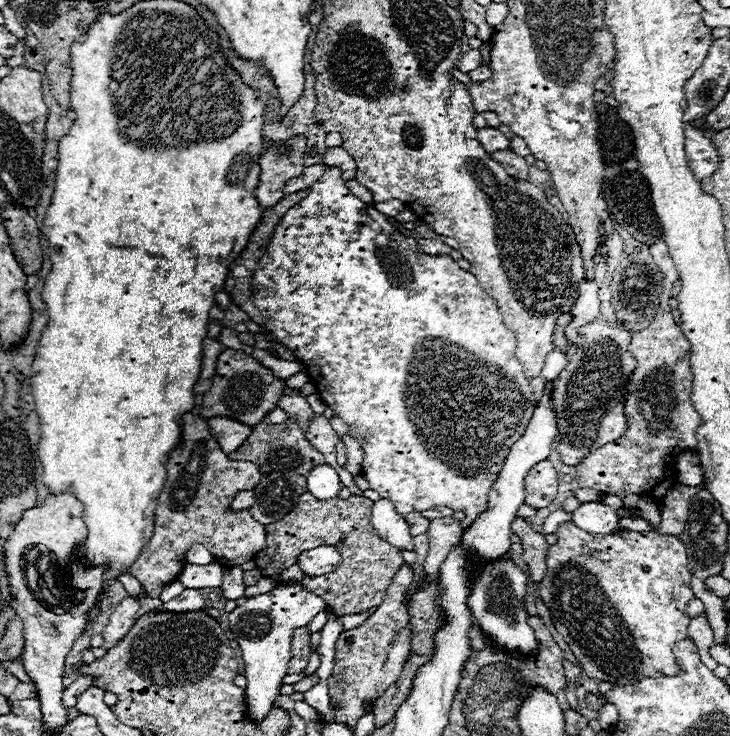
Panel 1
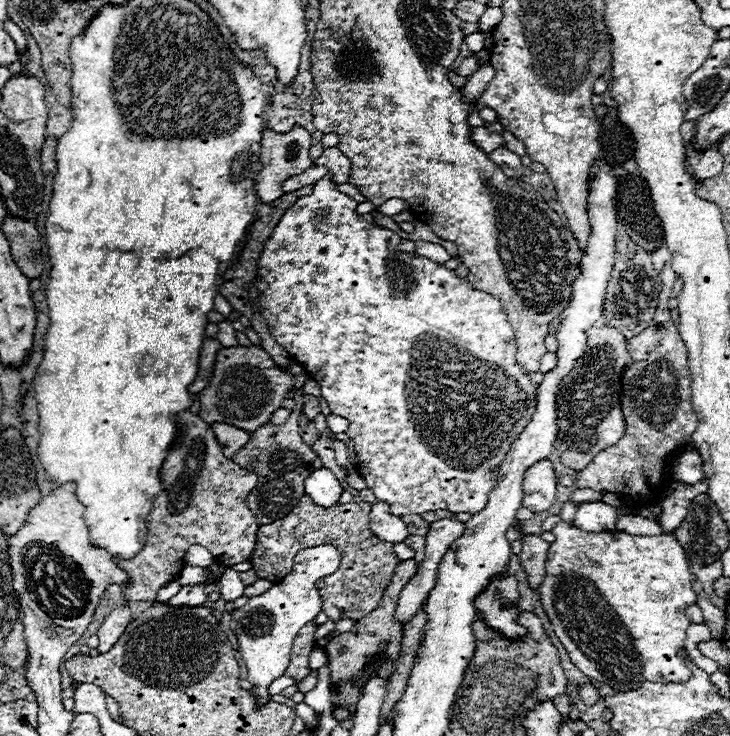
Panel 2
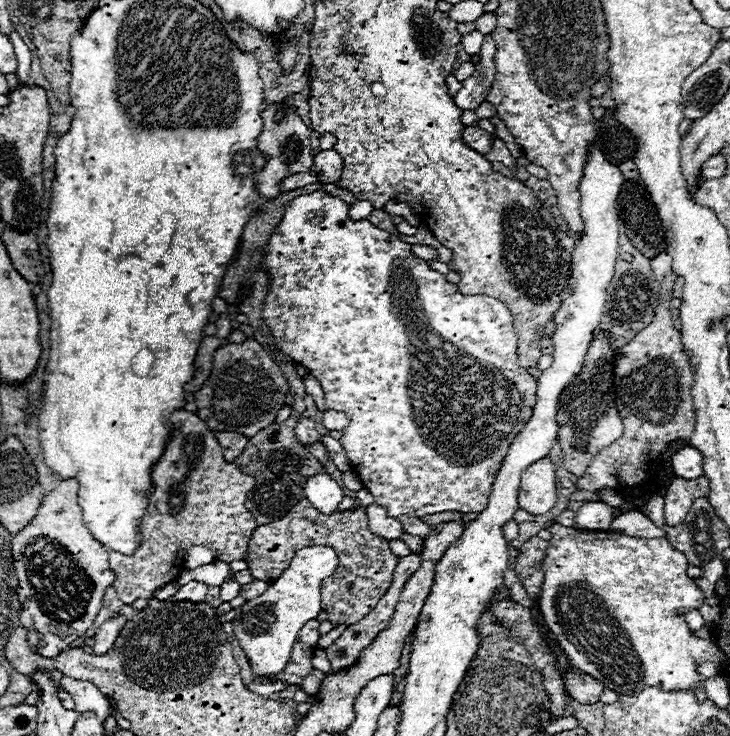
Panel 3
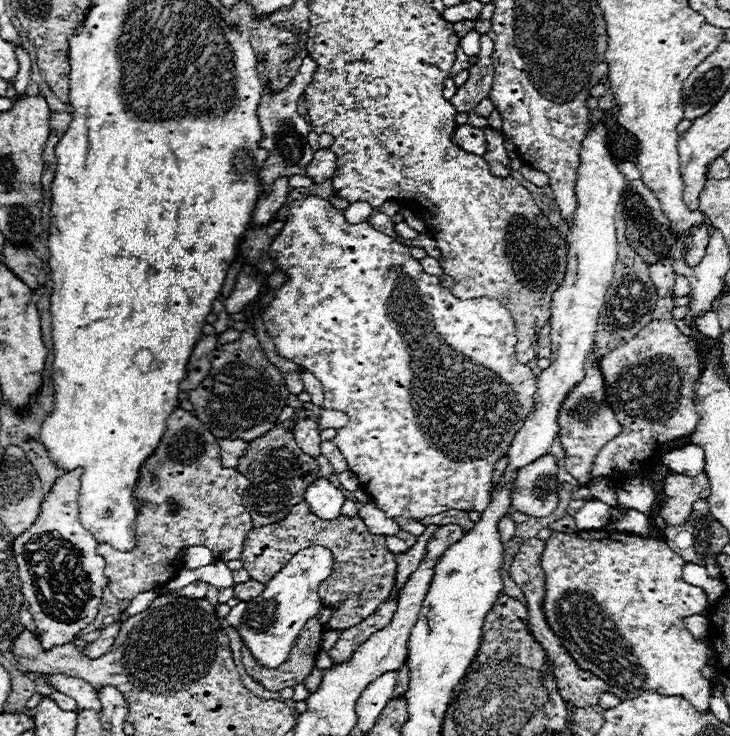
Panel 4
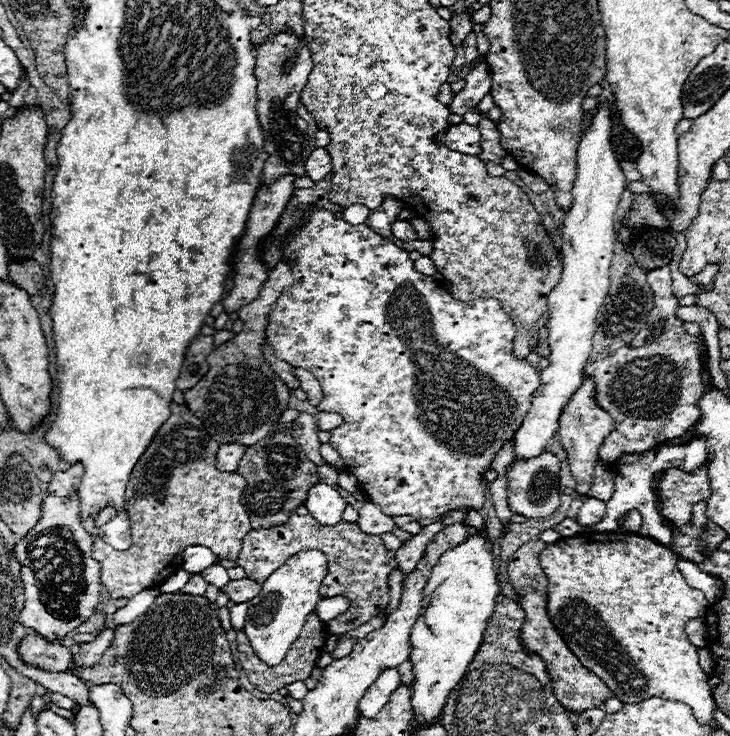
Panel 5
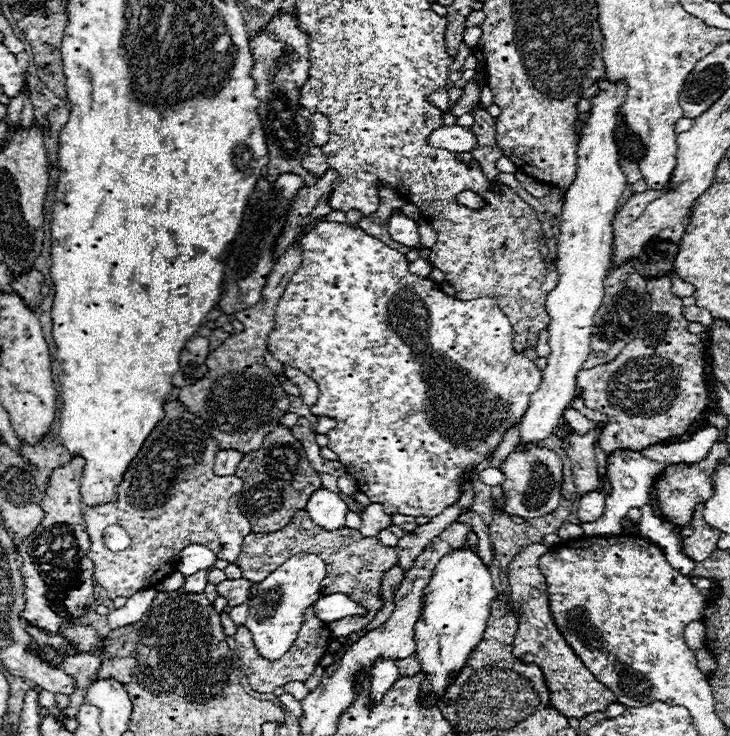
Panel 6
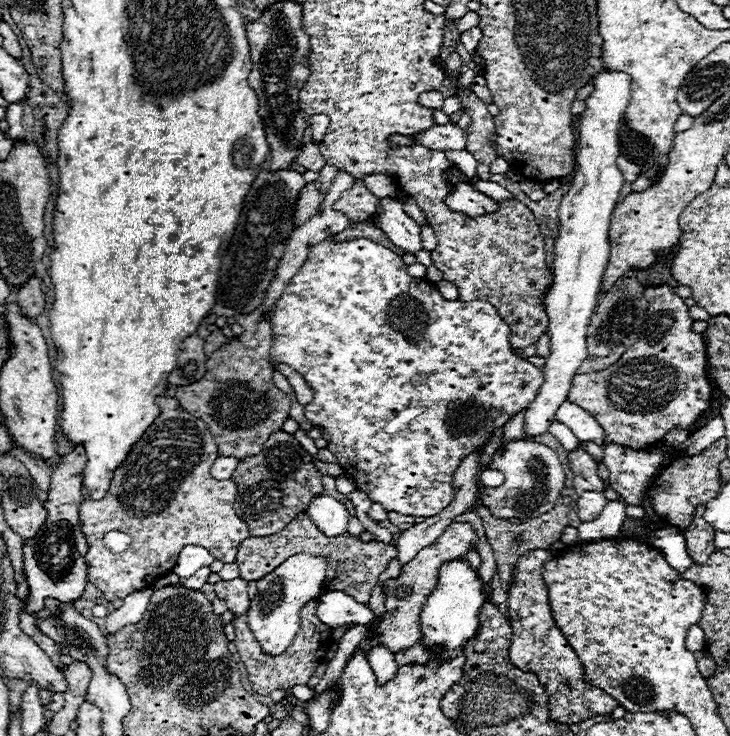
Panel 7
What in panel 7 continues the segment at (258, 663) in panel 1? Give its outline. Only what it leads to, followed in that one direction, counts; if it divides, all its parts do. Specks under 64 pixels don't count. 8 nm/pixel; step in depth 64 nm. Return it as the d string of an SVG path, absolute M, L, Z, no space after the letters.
M294 554L288 560L284 560L274 572L260 578L256 582L256 596L252 598L252 606L248 612L248 624L254 632L254 638L262 646L266 654L280 654L284 652L290 642L294 640L298 628L300 628L300 610L302 606L322 596L324 592L324 578L326 578L326 560L322 556L312 554Z

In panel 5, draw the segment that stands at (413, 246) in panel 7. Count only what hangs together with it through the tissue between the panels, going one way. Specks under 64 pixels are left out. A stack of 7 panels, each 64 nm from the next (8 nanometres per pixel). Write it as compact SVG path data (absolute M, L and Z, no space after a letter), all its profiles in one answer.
M394 220L392 222L392 234L402 242L418 240L418 234L416 234L416 230L412 228L412 224L408 220Z

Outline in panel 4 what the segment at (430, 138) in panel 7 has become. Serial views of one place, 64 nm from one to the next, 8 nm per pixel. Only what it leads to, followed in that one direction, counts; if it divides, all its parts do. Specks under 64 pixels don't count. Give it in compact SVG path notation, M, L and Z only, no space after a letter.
M460 124L456 126L454 134L452 134L452 142L462 148L464 152L482 156L486 152L486 140L484 140L484 130L474 128L470 124Z

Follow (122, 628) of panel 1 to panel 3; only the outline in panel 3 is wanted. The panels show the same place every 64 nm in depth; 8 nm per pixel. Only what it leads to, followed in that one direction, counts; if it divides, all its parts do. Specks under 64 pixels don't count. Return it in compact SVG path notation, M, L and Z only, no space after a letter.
M124 616L106 620L106 622L100 626L100 630L96 632L96 636L94 636L96 642L94 642L94 646L90 648L92 654L94 654L94 656L102 656L104 652L108 652L108 650L112 648L112 644L116 642L116 638L118 638L118 634L120 634L120 630L122 630L122 626L124 626L126 622L128 622L128 620L126 620Z

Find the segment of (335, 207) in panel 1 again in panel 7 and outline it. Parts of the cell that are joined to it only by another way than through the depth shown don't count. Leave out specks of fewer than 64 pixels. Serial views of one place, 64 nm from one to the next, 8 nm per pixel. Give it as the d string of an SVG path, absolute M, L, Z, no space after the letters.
M330 236L322 244L310 248L308 260L300 268L300 272L288 282L284 294L276 302L270 324L272 324L272 360L274 364L288 364L298 374L302 374L304 380L310 384L314 392L314 400L304 406L304 416L314 428L322 428L322 438L328 442L326 448L338 458L338 464L346 472L344 476L348 476L360 492L366 492L372 502L380 502L388 512L394 510L404 516L428 518L438 514L442 508L446 508L454 496L452 476L454 470L460 466L462 458L472 454L478 446L484 446L492 430L504 426L512 414L526 410L528 404L536 398L536 392L544 380L540 368L518 358L512 352L512 346L508 342L510 326L502 322L502 318L498 316L496 308L492 308L492 304L482 300L476 302L444 300L432 282L408 276L406 264L402 262L400 256L366 238L332 242Z

